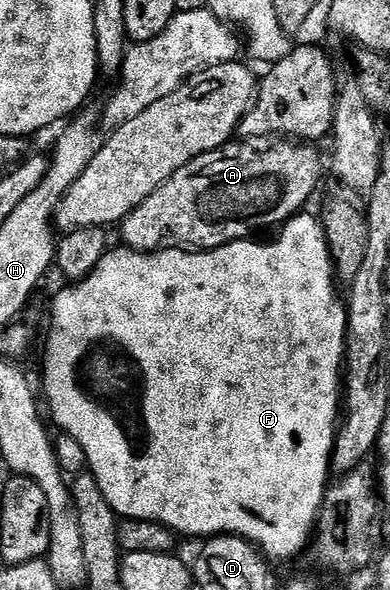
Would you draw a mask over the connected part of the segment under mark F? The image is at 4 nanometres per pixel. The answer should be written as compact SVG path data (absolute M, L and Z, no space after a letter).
M302 213L293 216L288 223L280 228L281 236L274 243L257 243L253 239L241 239L237 243L228 243L222 247L214 247L212 251L199 251L196 249L182 249L179 247L166 247L160 251L130 251L128 249L110 249L95 265L95 269L87 278L65 285L61 292L53 299L53 320L49 323L49 340L45 343L45 395L49 398L49 407L53 410L53 419L58 423L60 430L79 441L86 454L88 470L99 481L99 489L103 489L103 497L116 511L121 519L142 519L155 521L168 527L178 536L205 535L216 537L218 535L239 535L252 543L262 555L273 559L293 559L305 546L310 546L311 536L315 531L317 516L321 513L321 502L325 500L327 484L331 476L331 460L333 458L333 442L337 440L339 430L339 404L343 399L343 364L345 362L345 312L344 302L337 303L333 296L333 283L335 272L333 258L329 256L329 246L325 240L324 226L316 214Z

